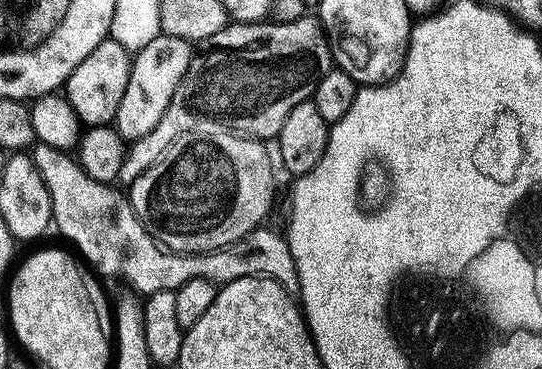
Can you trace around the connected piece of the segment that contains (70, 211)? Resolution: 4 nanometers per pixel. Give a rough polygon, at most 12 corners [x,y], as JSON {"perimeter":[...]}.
{"perimeter":[[42,142],[55,228],[97,274],[146,297],[256,275],[299,294],[281,234],[258,251],[169,252],[125,194]]}

